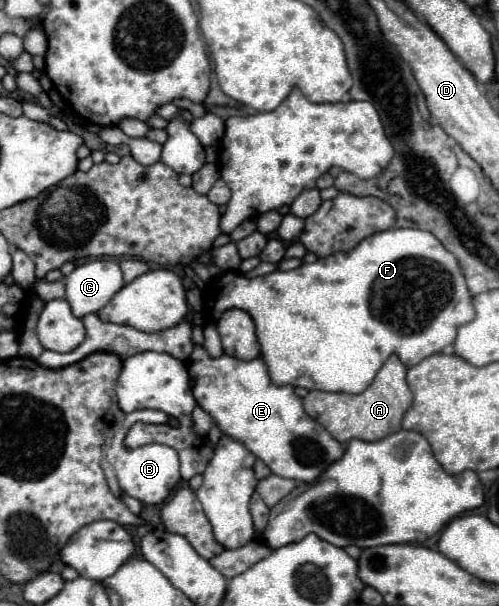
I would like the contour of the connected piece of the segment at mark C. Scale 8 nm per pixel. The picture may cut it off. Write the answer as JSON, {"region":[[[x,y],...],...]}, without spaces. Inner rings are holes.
{"region":[[[94,259],[76,267],[66,279],[66,301],[76,317],[98,313],[122,287],[122,269],[116,261]]]}

